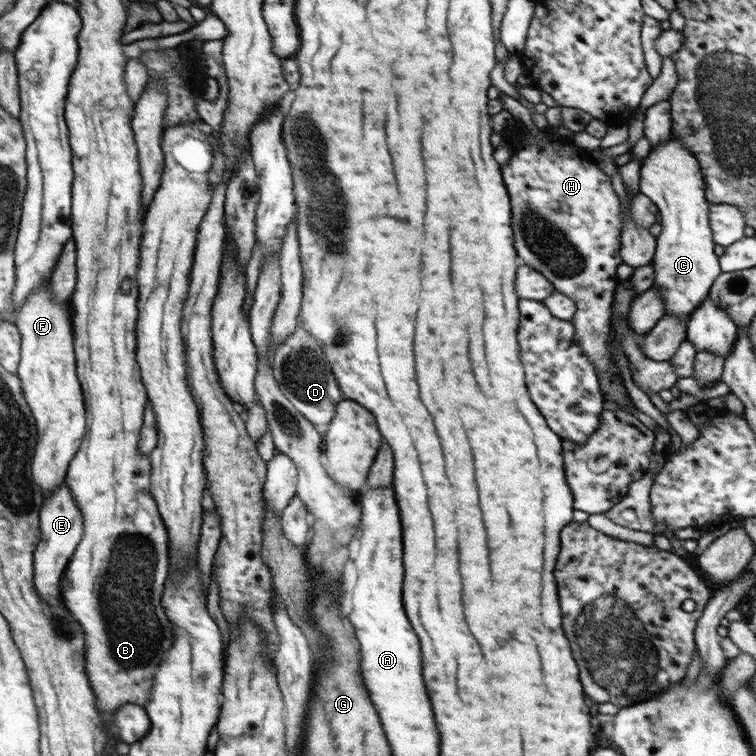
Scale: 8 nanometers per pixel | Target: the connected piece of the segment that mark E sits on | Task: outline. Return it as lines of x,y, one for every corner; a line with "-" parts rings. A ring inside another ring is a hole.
67,478
65,482
53,494
44,496
43,505
40,512
40,528
41,539
36,545
35,555
33,562
36,564
36,576
33,578
33,582
36,584
37,593
42,596
42,599
46,600
49,605
60,604
60,590
58,590
58,582
60,582
60,576
64,574
64,568
66,564
73,558
74,550
77,550
78,542
81,542
82,536
82,513
80,507
77,505
76,498
73,497
72,490
67,485

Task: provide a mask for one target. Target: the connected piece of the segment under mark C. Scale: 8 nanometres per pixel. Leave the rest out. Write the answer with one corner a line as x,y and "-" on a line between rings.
670,134
668,141
654,147
642,162
640,169
640,193
650,198
659,208
662,230
657,236
656,255
653,259
654,282
665,308
665,314
673,314
686,325
689,316
698,308
709,292
715,278
722,274
719,257
709,225
709,206
706,200
706,183
698,159
682,145
682,141

